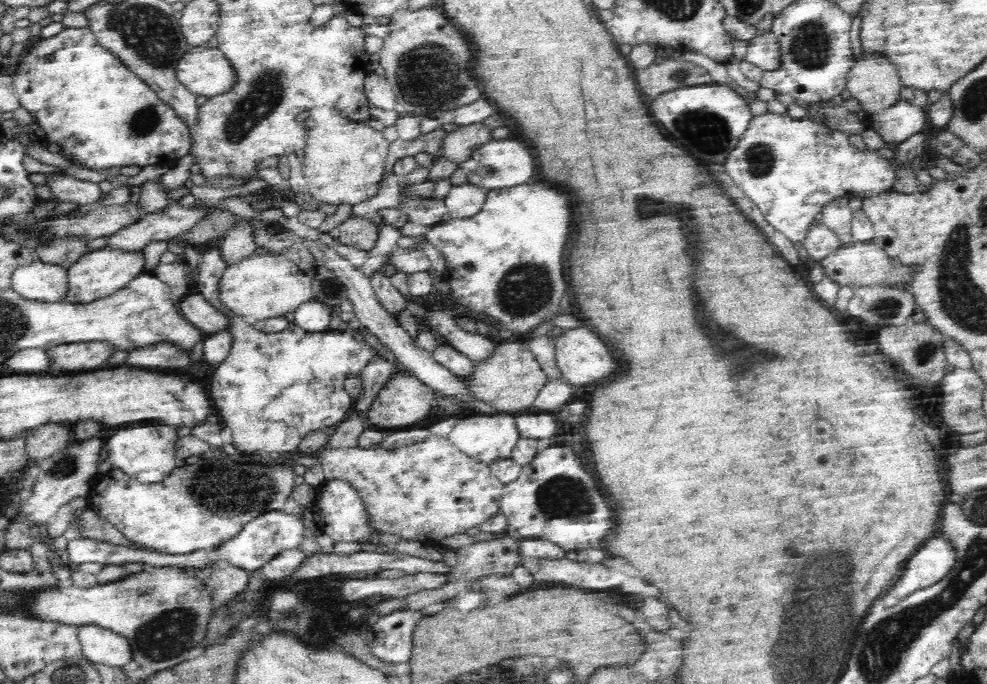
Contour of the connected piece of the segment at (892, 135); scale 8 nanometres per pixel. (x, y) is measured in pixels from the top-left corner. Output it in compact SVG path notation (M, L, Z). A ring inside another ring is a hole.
M898 100L880 112L868 114L868 128L882 137L887 146L893 147L921 134L926 126L927 115L908 100Z

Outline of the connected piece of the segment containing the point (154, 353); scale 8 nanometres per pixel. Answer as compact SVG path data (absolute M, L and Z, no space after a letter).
M154 344L126 353L122 366L154 373L172 372L190 364L189 355L182 355L169 344Z

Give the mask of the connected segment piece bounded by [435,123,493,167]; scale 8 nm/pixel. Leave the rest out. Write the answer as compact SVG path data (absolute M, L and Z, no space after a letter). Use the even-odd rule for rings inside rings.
M480 123L444 131L435 152L436 159L459 167L468 160L473 150L493 140L491 132Z

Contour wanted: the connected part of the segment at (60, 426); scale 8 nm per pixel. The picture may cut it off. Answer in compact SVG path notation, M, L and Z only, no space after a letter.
M61 422L39 424L32 428L25 442L25 454L34 464L50 453L58 452L73 439L72 426Z

